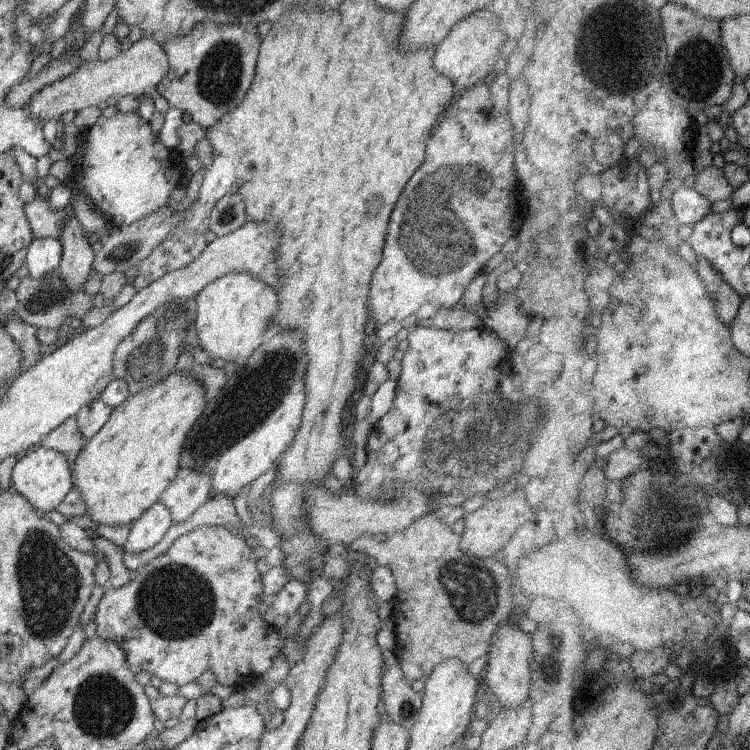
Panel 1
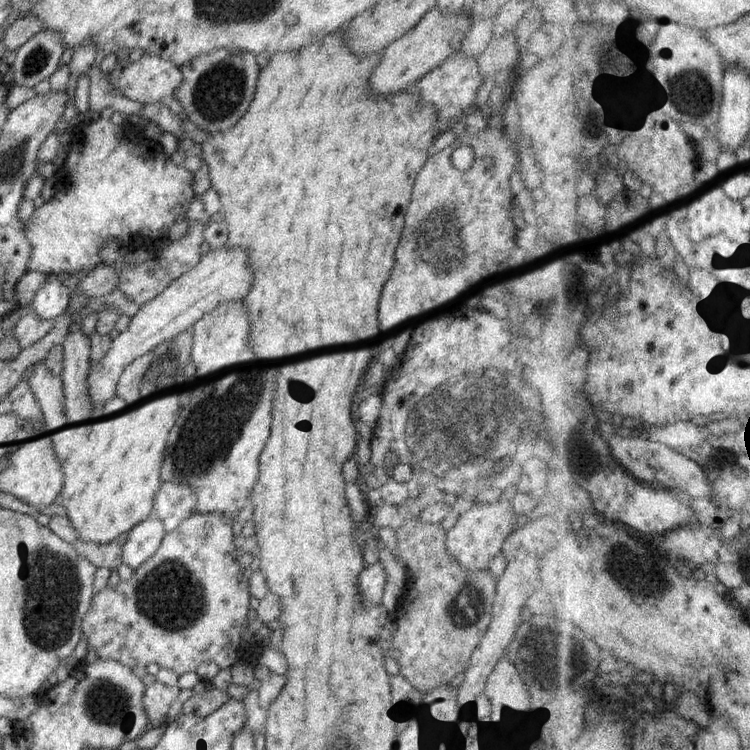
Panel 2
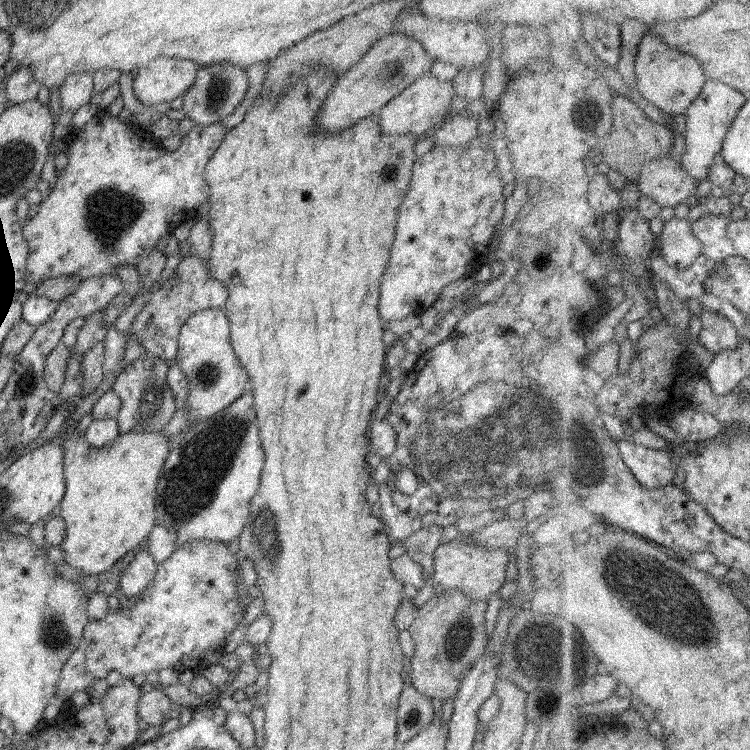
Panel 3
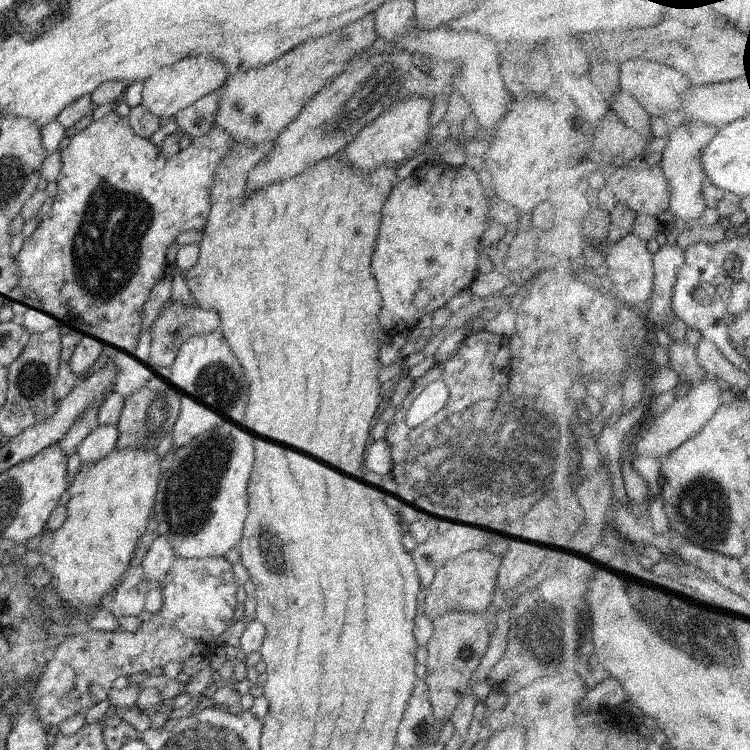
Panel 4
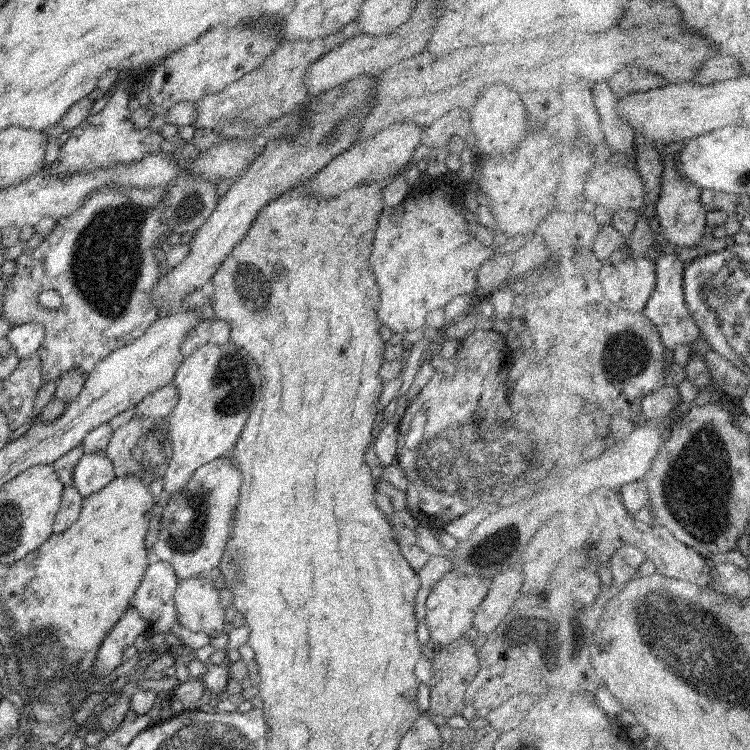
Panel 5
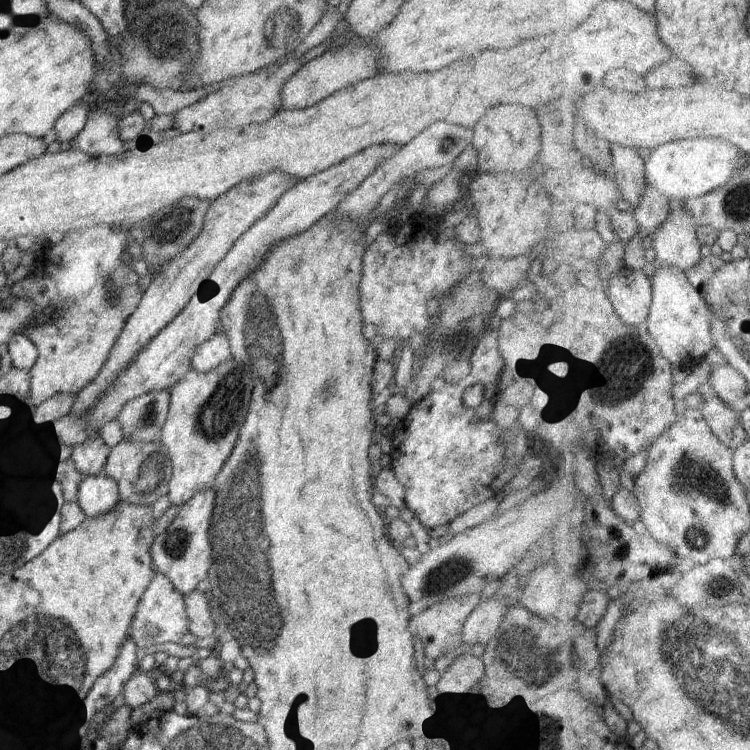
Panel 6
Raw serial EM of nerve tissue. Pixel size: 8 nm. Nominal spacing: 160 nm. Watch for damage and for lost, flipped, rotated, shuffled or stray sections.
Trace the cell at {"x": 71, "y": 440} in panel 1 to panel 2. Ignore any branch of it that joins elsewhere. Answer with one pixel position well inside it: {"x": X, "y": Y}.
{"x": 48, "y": 391}

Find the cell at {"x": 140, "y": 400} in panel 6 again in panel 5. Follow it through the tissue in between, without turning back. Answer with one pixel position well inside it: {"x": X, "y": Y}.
{"x": 160, "y": 406}

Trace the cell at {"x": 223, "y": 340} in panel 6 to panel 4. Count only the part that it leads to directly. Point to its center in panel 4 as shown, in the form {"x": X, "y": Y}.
{"x": 178, "y": 324}

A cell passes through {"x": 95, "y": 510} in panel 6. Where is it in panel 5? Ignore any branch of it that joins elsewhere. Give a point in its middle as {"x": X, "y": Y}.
{"x": 93, "y": 472}

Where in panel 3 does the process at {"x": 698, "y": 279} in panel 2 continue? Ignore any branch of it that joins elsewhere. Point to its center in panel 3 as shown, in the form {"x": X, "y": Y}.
{"x": 719, "y": 335}

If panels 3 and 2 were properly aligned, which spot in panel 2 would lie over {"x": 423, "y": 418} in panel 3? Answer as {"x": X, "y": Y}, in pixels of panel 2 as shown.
{"x": 417, "y": 402}

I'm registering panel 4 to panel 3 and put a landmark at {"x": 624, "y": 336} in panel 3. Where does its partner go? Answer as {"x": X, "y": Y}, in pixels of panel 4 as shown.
{"x": 621, "y": 343}

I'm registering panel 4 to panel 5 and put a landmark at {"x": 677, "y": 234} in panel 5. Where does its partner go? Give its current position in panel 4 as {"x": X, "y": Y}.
{"x": 675, "y": 238}

